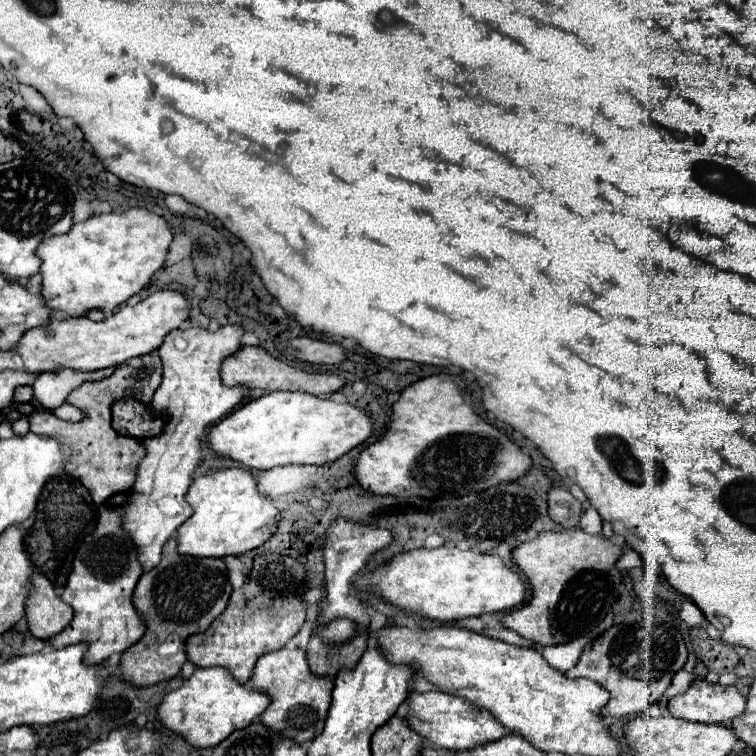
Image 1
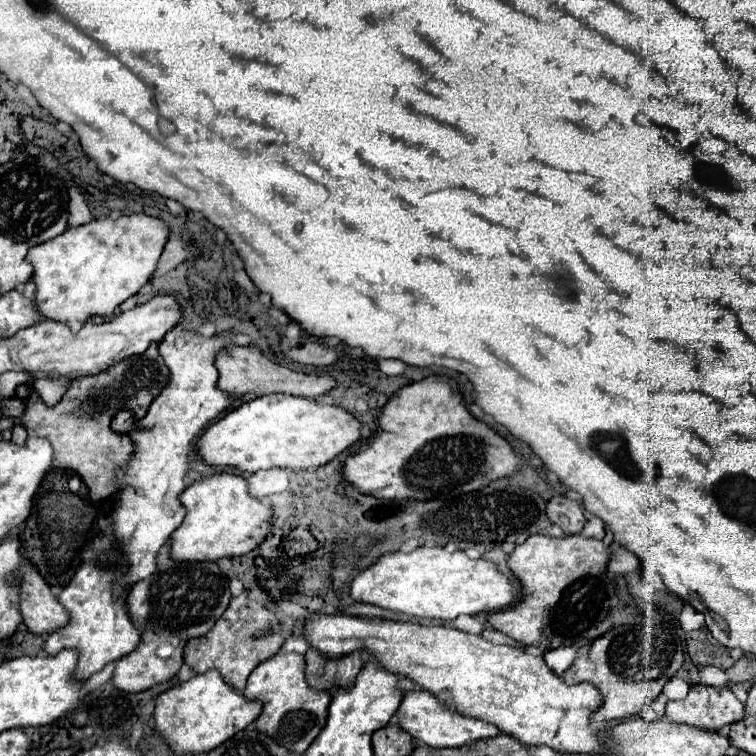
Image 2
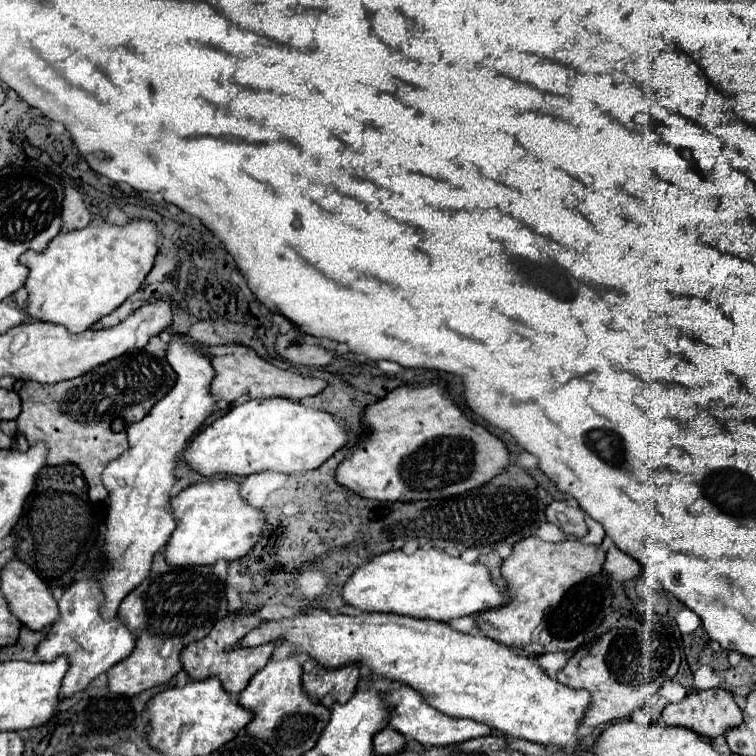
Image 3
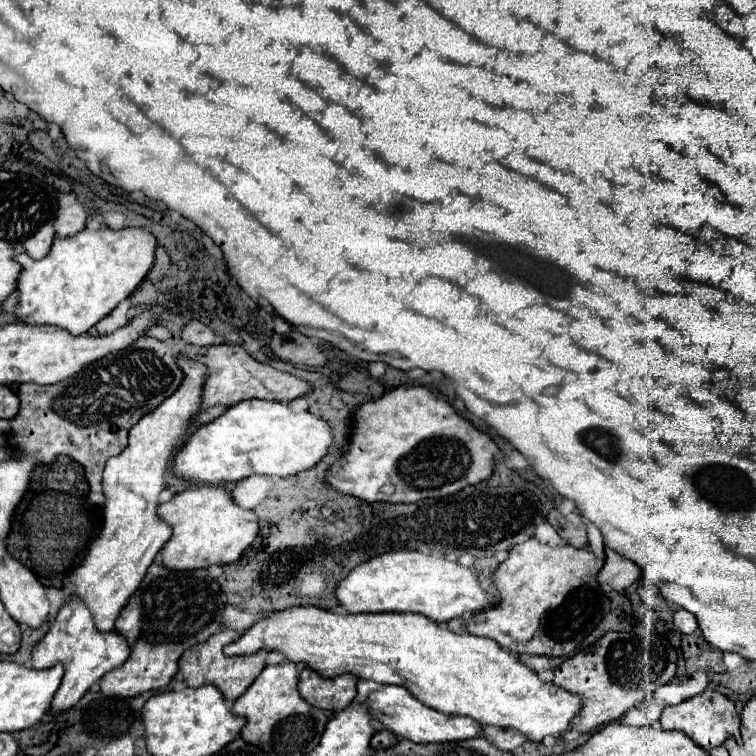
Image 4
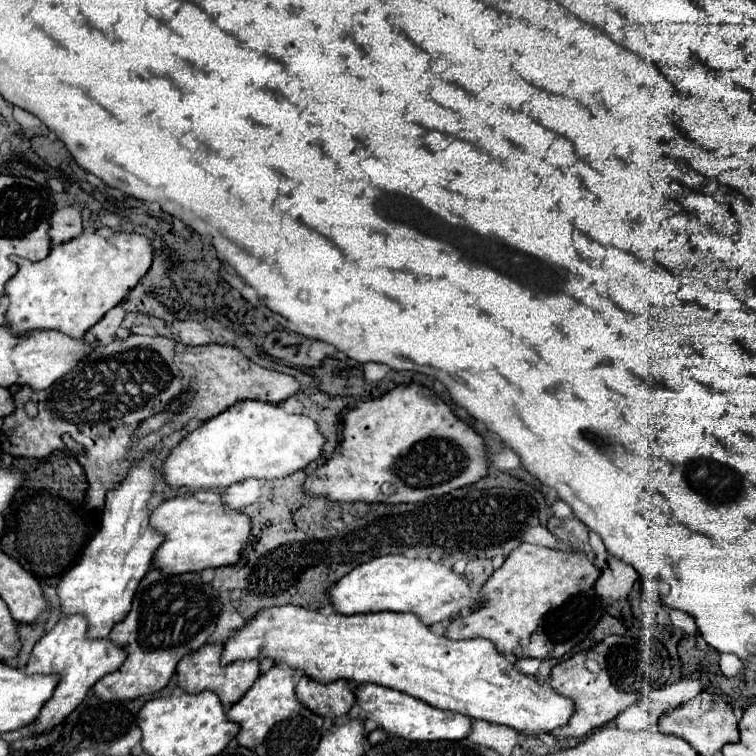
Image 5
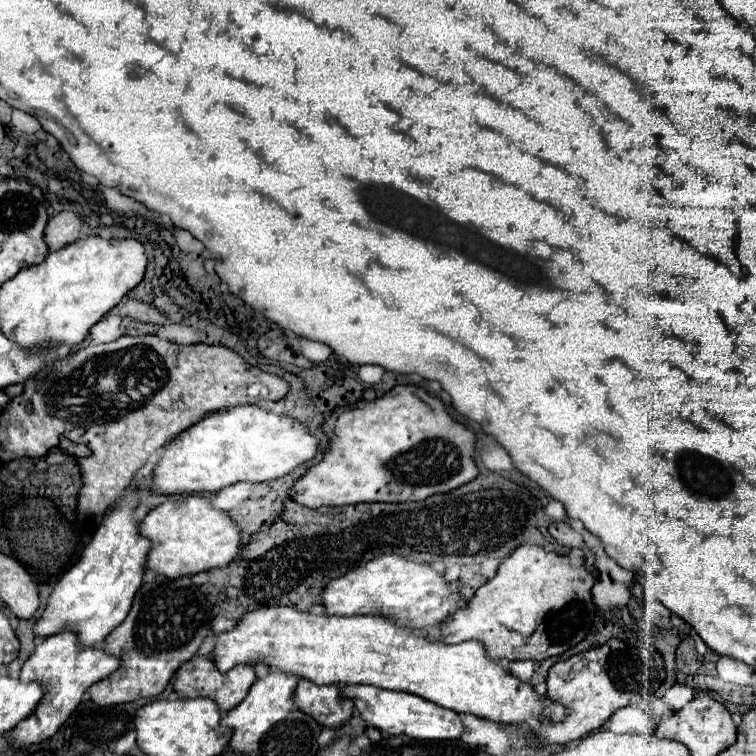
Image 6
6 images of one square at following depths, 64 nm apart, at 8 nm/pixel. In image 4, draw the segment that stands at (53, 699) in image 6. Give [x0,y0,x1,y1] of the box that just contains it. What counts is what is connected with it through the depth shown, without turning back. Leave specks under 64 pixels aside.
[32,598,130,714]

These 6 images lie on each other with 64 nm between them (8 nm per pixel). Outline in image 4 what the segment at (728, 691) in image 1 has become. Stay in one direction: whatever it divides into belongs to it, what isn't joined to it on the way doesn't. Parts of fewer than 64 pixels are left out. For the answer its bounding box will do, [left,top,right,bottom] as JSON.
[660,690,740,750]

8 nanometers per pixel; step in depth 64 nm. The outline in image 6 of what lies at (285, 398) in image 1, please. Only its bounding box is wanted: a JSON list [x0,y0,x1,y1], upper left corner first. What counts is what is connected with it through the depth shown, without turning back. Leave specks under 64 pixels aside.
[154,406,318,494]

